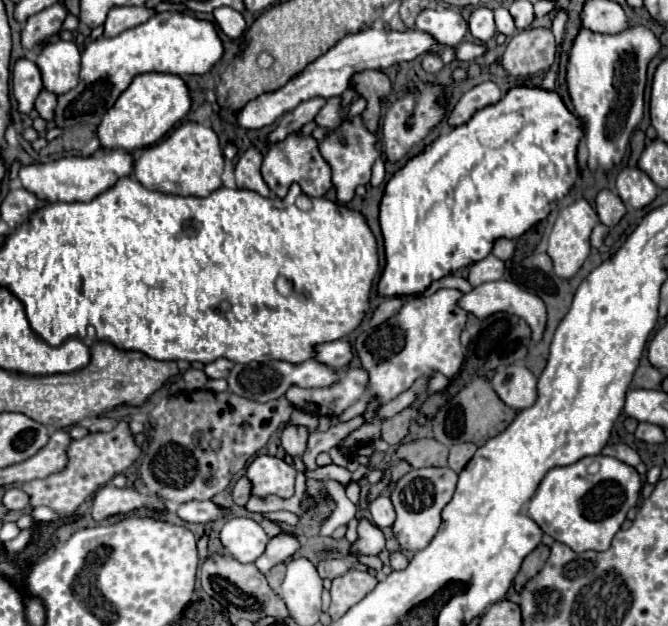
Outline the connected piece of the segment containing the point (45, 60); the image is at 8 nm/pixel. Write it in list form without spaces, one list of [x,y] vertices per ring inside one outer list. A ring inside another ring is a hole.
[[[56,40],[46,44],[36,58],[44,88],[54,94],[64,94],[78,86],[80,50],[74,42]]]

